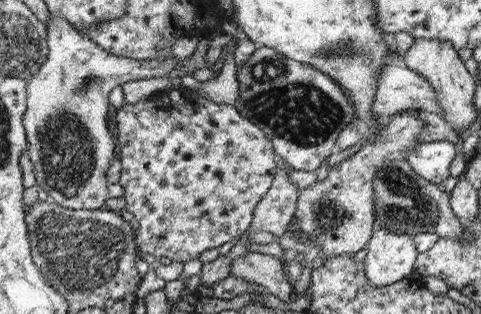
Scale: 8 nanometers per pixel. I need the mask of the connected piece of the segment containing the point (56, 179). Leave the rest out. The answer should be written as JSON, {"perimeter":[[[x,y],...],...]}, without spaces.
{"perimeter":[[[51,16],[47,27],[46,42],[49,48],[47,61],[37,70],[36,75],[27,85],[28,110],[26,110],[24,125],[28,134],[27,153],[35,166],[36,184],[48,194],[50,201],[74,210],[94,210],[106,208],[108,195],[107,172],[114,158],[114,138],[106,126],[108,112],[108,94],[114,86],[126,84],[133,80],[142,80],[165,76],[176,69],[186,68],[191,74],[197,74],[204,69],[212,68],[207,63],[207,52],[210,45],[210,35],[201,36],[197,49],[187,58],[178,60],[167,58],[164,61],[156,59],[134,60],[108,54],[79,31],[76,26],[64,18]]]}

